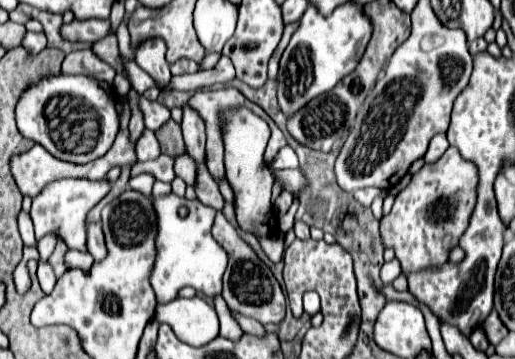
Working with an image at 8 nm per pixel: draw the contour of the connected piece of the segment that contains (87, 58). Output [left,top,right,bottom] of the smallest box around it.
[63,49,115,85]

